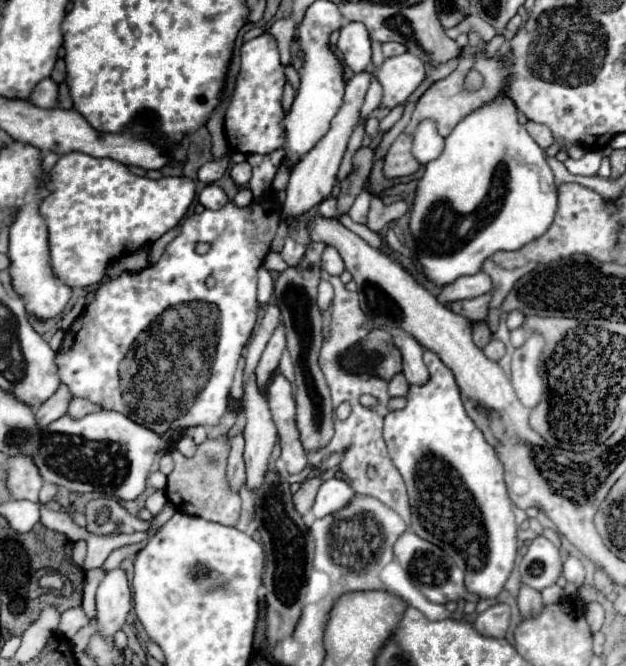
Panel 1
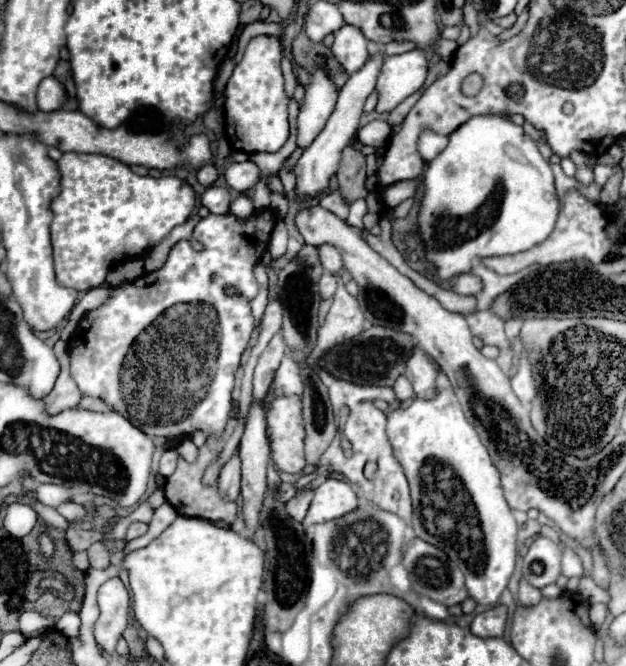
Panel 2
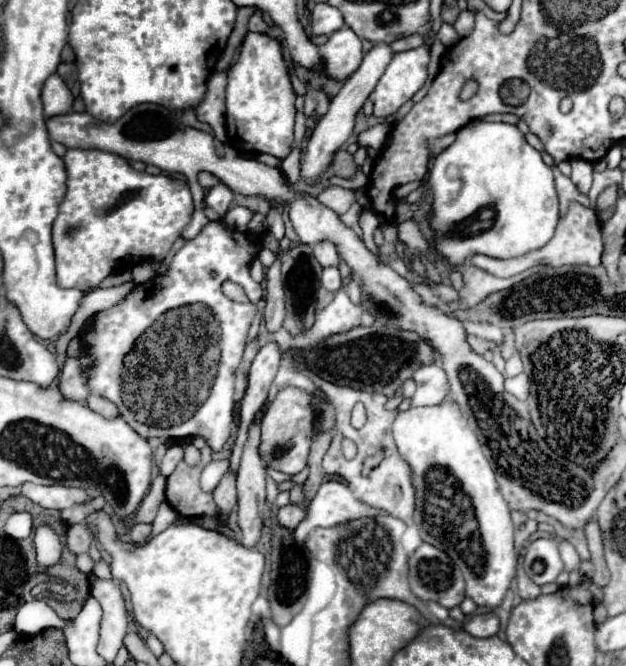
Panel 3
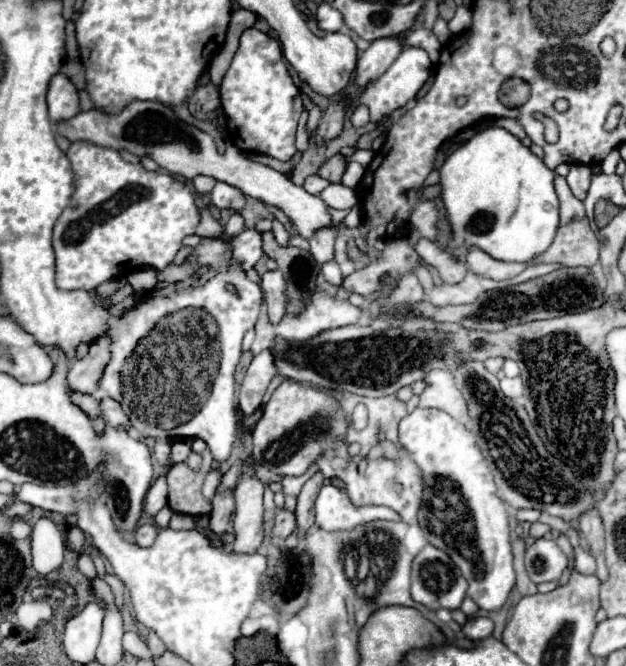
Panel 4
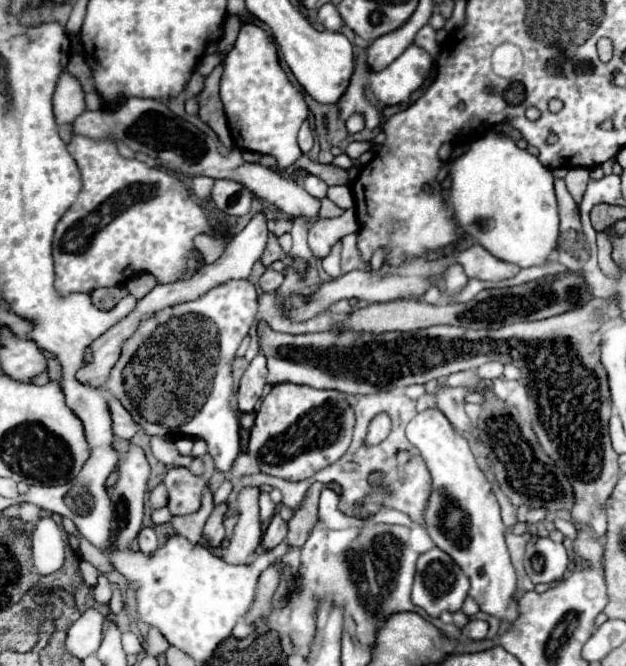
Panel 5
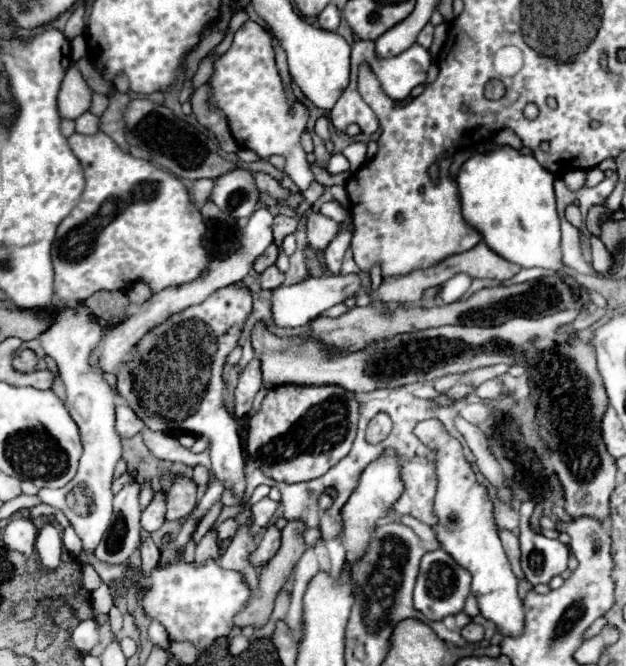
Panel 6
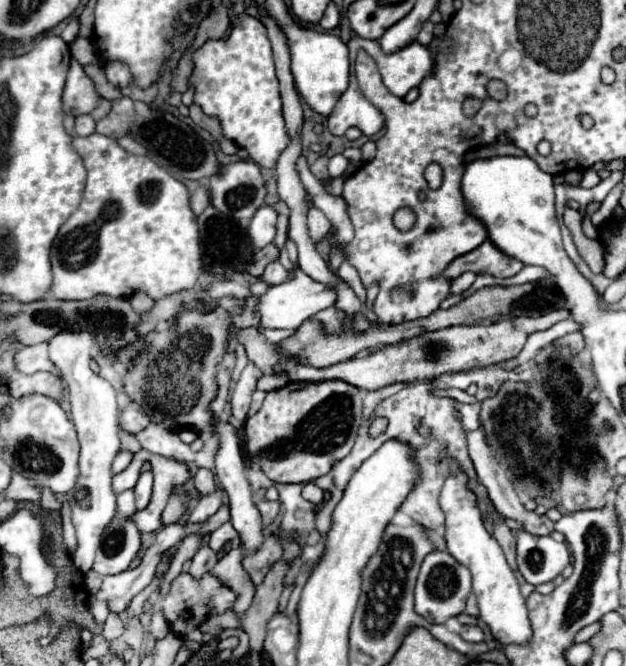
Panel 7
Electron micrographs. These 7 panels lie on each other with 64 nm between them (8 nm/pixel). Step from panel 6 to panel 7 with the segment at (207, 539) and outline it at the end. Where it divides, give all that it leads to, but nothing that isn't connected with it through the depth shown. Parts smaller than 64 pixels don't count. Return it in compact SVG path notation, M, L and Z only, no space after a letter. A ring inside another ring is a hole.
M208 544L206 546L200 546L198 552L196 552L196 556L192 558L192 564L190 564L192 576L202 576L210 568L214 568L216 560L218 560L218 554Z

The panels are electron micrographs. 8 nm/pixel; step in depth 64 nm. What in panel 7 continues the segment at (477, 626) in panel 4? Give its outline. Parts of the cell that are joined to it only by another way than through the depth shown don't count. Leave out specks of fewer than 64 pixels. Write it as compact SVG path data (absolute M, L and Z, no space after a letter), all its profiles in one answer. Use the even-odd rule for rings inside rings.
M462 626L460 636L462 636L466 642L482 642L482 640L484 640L484 632L480 630L480 626Z

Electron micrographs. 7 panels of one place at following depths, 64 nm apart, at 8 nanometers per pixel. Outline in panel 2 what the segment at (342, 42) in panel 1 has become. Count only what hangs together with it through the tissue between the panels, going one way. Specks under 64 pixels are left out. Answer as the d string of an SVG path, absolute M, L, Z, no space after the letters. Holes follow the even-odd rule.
M346 24L336 32L332 52L348 74L358 72L366 64L366 60L368 60L366 44L368 44L368 40L362 34L362 30L352 24Z

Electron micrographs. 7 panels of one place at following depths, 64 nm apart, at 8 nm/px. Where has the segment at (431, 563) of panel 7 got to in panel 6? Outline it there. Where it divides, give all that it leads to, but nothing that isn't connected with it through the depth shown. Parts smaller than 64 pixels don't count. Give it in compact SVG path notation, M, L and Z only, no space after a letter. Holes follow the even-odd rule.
M442 548L426 552L420 560L420 574L414 588L414 608L420 610L428 620L442 620L448 614L458 614L464 608L464 602L470 594L470 576L460 568L448 552Z

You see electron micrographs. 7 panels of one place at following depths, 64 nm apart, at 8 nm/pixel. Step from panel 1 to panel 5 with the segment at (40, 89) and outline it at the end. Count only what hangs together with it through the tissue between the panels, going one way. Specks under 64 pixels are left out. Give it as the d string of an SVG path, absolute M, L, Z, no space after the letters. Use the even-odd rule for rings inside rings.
M62 72L56 82L56 90L52 96L52 110L54 110L54 120L58 126L70 124L72 120L76 120L76 116L80 116L86 110L82 86L68 72Z

